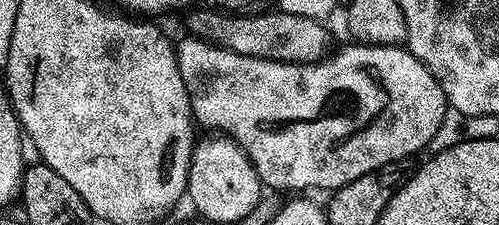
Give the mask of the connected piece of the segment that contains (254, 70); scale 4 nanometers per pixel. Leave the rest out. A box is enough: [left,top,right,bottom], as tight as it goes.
[175,37,450,193]

